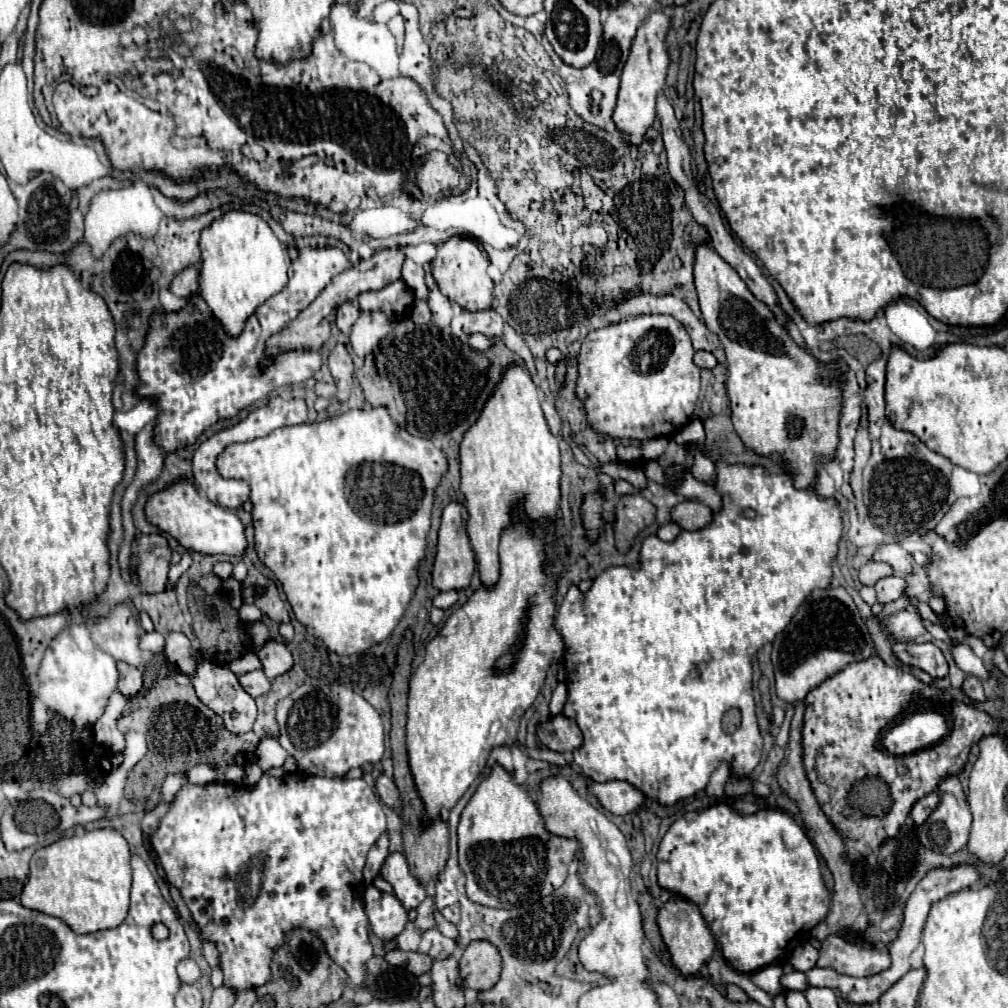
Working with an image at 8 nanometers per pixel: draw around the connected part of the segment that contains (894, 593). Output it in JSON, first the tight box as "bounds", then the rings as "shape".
{"bounds":[880,575,906,603],"shape":[[[888,575],[880,579],[880,603],[892,603],[906,593],[906,579],[900,575]]]}

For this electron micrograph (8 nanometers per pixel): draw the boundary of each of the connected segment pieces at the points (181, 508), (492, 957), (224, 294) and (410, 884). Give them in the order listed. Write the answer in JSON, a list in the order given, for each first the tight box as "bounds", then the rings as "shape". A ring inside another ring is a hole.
[{"bounds":[146,481,248,555],"shape":[[[178,481],[152,495],[146,505],[146,515],[150,523],[158,525],[162,531],[168,531],[190,551],[206,555],[244,555],[248,549],[244,523],[236,517],[236,513],[208,501],[190,481]]]},{"bounds":[458,941,500,991],"shape":[[[472,941],[458,961],[460,985],[476,991],[492,989],[500,977],[500,965],[500,953],[492,943]]]},{"bounds":[200,211,288,337],"shape":[[[230,211],[214,221],[200,237],[202,271],[200,295],[212,309],[214,317],[224,325],[230,337],[238,337],[248,317],[272,295],[280,293],[288,283],[286,249],[276,239],[266,221],[244,211]]]},{"bounds":[380,851,426,909],"shape":[[[394,851],[386,857],[380,877],[394,887],[394,895],[406,909],[416,909],[426,899],[424,887],[410,875],[406,857],[400,851]]]}]

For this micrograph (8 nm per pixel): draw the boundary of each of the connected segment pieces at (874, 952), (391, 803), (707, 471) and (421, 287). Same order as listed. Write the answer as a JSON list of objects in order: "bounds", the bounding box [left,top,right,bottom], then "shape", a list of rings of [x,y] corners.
[{"bounds":[816,935,890,977],"shape":[[[830,935],[822,941],[816,967],[832,967],[844,975],[866,977],[888,969],[890,953],[886,949],[866,949],[840,935]]]},{"bounds":[376,775,400,809],"shape":[[[380,775],[380,777],[376,779],[376,791],[378,791],[380,799],[382,799],[388,807],[394,807],[394,809],[398,809],[398,807],[400,807],[398,789],[396,789],[396,785],[394,785],[394,781],[392,781],[390,777]]]},{"bounds":[690,455,716,483],"shape":[[[696,455],[690,471],[702,483],[714,483],[714,479],[716,479],[716,467],[706,455]]]},{"bounds":[402,259,428,299],"shape":[[[412,259],[404,261],[402,277],[408,283],[408,287],[414,291],[416,299],[426,299],[428,297],[428,287],[424,283],[424,269],[420,265],[416,265]]]}]

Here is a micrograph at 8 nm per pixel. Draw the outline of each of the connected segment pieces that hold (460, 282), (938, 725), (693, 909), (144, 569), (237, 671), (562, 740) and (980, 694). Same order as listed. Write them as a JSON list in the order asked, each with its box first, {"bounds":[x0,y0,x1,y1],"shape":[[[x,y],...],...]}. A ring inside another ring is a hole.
[{"bounds":[432,237,494,311],"shape":[[[452,237],[446,243],[438,245],[438,255],[432,261],[432,275],[440,291],[466,311],[482,311],[492,305],[494,281],[488,277],[486,269],[488,269],[486,251],[478,241],[468,237]]]},{"bounds":[880,709,948,755],"shape":[[[926,709],[910,713],[884,731],[880,745],[892,755],[908,755],[936,745],[948,733],[948,717],[944,711]]]},{"bounds":[658,895,716,975],"shape":[[[674,895],[670,901],[666,901],[660,907],[658,925],[660,925],[660,933],[664,937],[664,943],[672,955],[672,963],[680,969],[682,975],[698,973],[698,969],[712,957],[712,951],[716,947],[714,935],[708,929],[700,909],[696,905],[692,905],[692,901],[684,899],[680,895]]]},{"bounds":[138,533,172,593],"shape":[[[152,533],[152,535],[142,535],[138,543],[140,543],[138,545],[140,589],[144,593],[164,591],[172,559],[172,549],[168,545],[168,539],[158,533]]]},{"bounds":[228,651,262,677],"shape":[[[248,651],[248,653],[244,653],[240,659],[232,661],[228,667],[232,669],[232,673],[234,673],[234,675],[238,675],[238,677],[240,677],[240,675],[244,675],[244,673],[248,673],[248,671],[260,669],[260,667],[262,667],[262,663],[260,663],[260,659],[258,659],[258,655],[256,655],[254,651]]]},{"bounds":[538,715,582,753],"shape":[[[556,715],[538,727],[540,741],[556,753],[574,753],[582,745],[582,731],[574,719]]]},{"bounds":[964,677,986,703],"shape":[[[968,677],[968,679],[964,681],[964,693],[966,693],[972,701],[978,701],[978,703],[986,701],[986,695],[984,695],[984,689],[982,689],[982,683],[980,683],[978,677]]]}]

